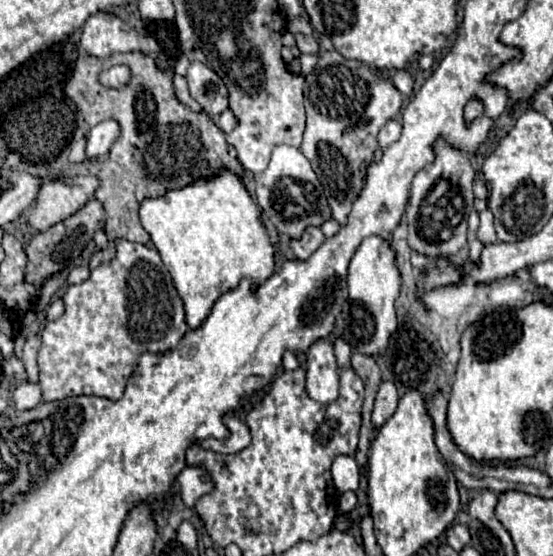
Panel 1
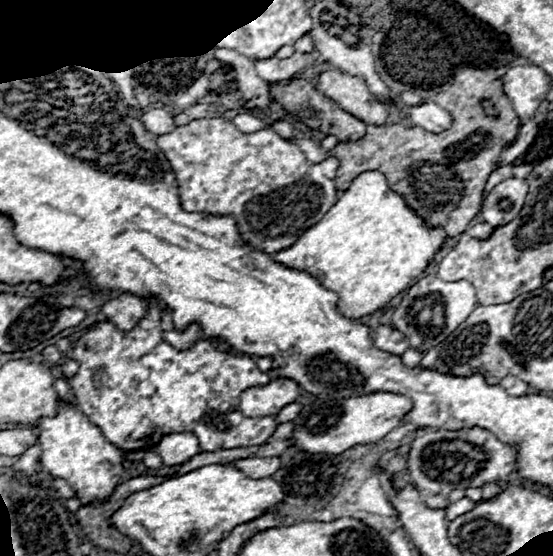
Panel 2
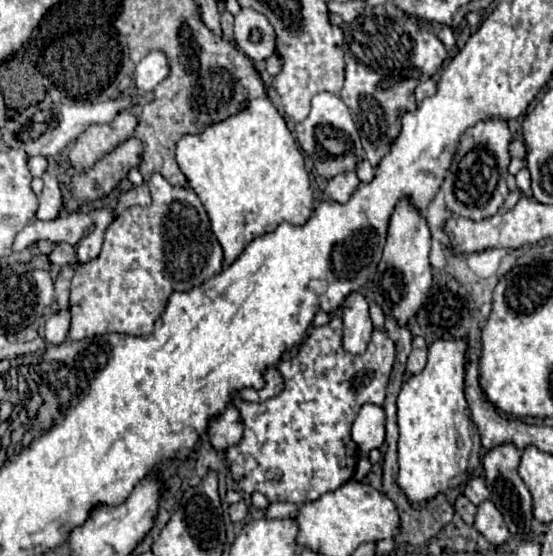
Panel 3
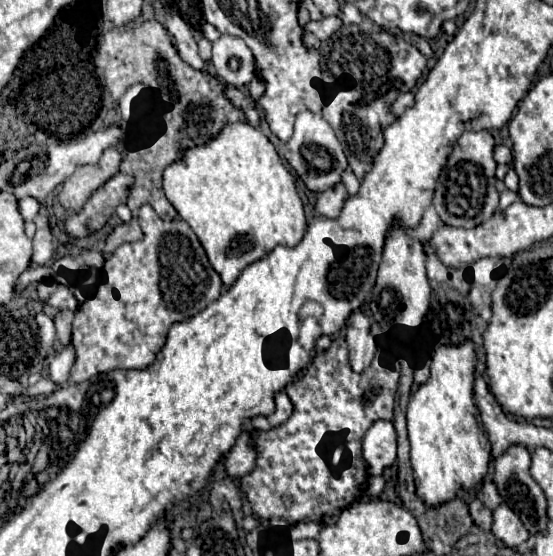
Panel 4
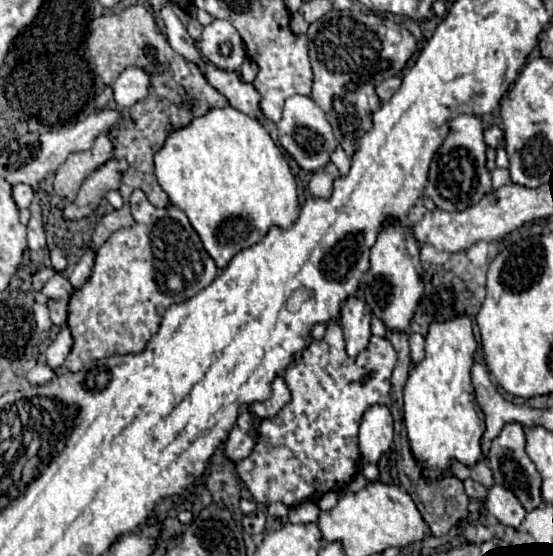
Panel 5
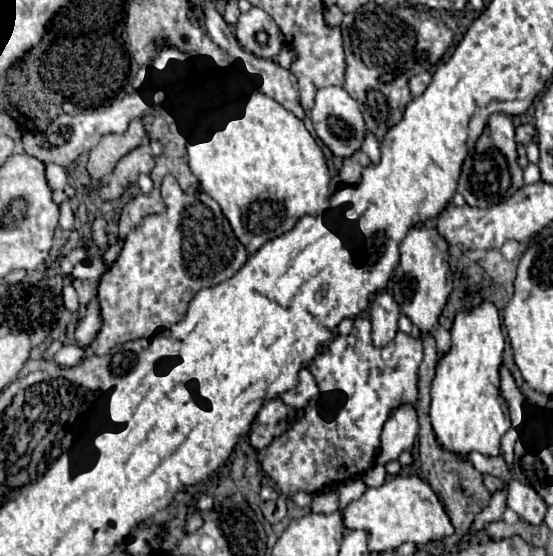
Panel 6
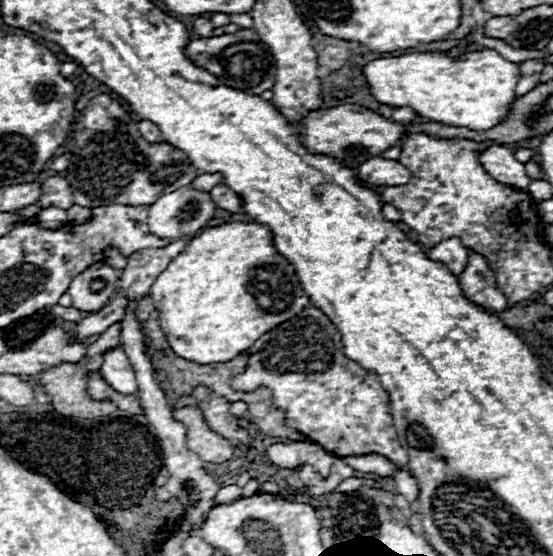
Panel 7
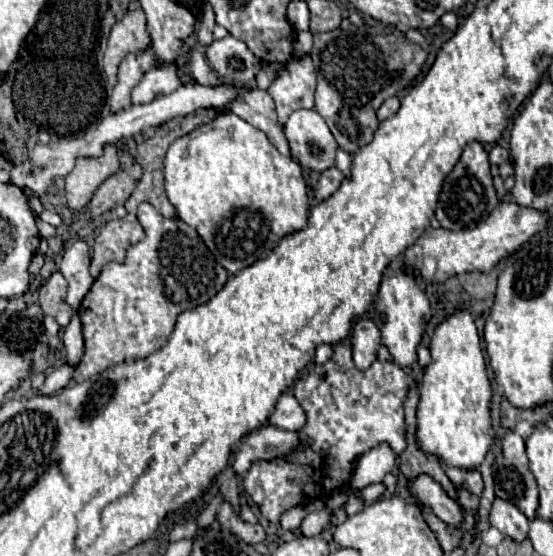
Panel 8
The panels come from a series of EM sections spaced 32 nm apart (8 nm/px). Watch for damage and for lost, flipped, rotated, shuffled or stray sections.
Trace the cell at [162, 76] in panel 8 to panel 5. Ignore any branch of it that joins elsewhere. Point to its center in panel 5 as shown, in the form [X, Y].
[132, 86]

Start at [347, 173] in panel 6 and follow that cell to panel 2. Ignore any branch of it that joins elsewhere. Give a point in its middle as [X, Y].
[386, 339]

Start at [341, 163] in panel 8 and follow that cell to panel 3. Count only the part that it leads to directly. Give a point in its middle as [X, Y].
[364, 169]

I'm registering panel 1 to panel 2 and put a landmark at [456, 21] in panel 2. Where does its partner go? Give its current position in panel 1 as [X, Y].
[21, 80]

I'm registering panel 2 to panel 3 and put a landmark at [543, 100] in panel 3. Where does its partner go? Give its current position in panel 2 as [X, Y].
[544, 497]

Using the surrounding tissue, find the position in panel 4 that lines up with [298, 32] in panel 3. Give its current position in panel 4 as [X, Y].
[276, 55]

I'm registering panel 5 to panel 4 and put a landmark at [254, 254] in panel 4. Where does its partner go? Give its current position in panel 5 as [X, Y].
[247, 239]

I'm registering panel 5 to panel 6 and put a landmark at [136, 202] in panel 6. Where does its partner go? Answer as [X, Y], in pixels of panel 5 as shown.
[106, 217]

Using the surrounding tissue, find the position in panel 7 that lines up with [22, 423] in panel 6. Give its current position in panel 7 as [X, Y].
[473, 538]

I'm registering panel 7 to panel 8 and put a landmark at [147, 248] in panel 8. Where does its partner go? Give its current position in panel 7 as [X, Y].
[277, 383]

